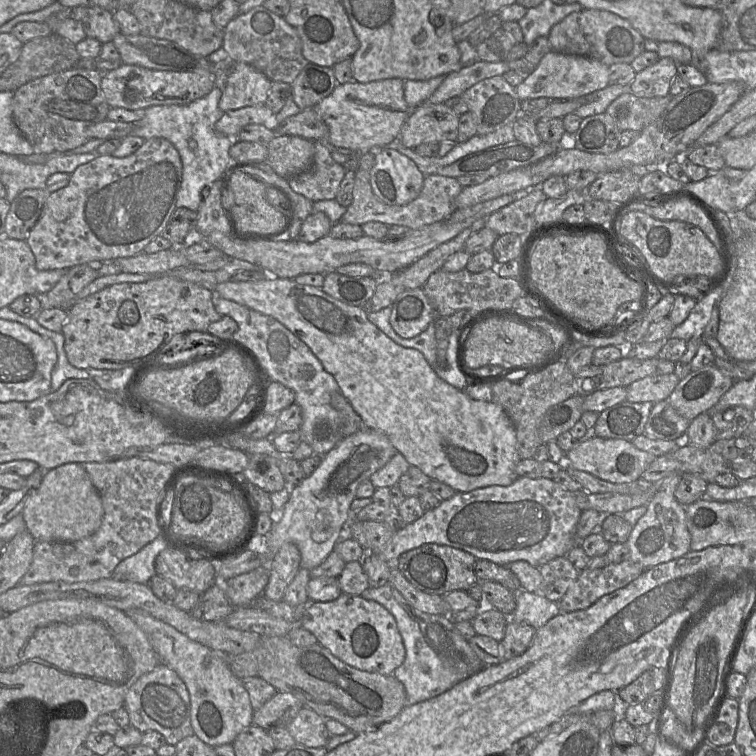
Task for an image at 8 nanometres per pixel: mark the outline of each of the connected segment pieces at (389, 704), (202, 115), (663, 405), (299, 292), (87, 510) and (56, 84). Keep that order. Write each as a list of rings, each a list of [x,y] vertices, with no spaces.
[[[287,636],[262,637],[258,646],[253,650],[228,655],[227,663],[232,673],[239,679],[243,680],[250,676],[260,677],[275,687],[277,691],[295,695],[301,700],[302,707],[314,710],[324,719],[333,718],[356,733],[376,729],[396,717],[405,707],[405,687],[392,674],[382,675],[352,667],[334,656],[319,643],[298,647]]]
[[[214,87],[209,94],[186,105],[156,105],[145,109],[144,117],[134,122],[132,136],[145,140],[164,138],[177,149],[182,162],[182,181],[177,195],[176,208],[198,211],[203,189],[220,180],[227,168],[233,164],[229,150],[234,142],[230,137],[219,135],[215,124],[224,112],[219,108],[221,91]]]
[[[668,400],[654,403],[643,435],[650,439],[676,440],[687,432],[690,421],[678,414]]]
[[[267,277],[255,282],[232,281],[231,279],[220,283],[214,290],[220,297],[234,301],[264,315],[271,316],[289,329],[295,336],[303,341],[320,360],[324,369],[330,373],[339,385],[340,392],[349,401],[355,412],[361,417],[364,428],[385,434],[398,453],[401,453],[408,463],[419,468],[432,480],[445,483],[456,492],[469,492],[477,488],[492,485],[508,486],[517,478],[515,468],[521,460],[518,452],[516,429],[505,410],[494,401],[482,401],[470,398],[464,390],[459,390],[442,380],[431,368],[423,354],[414,348],[405,348],[377,328],[367,318],[363,307],[345,304],[325,293],[321,288],[310,285],[302,285],[294,279]]]
[[[67,463],[44,471],[38,487],[28,498],[22,515],[36,541],[75,542],[94,534],[101,526],[104,510],[100,495],[80,463]]]
[[[72,68],[43,76],[13,92],[12,118],[20,132],[33,147],[34,153],[49,154],[75,149],[87,142],[86,129],[107,119],[109,105],[101,90],[103,73],[97,69]]]

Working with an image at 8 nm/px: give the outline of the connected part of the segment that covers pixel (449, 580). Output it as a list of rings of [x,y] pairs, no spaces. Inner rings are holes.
[[[425,543],[401,554],[394,566],[418,590],[444,596],[455,590],[467,591],[478,582],[475,575],[477,559],[467,551],[447,545]]]

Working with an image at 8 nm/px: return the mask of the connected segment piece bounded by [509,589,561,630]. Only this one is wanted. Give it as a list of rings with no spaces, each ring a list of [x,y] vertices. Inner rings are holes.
[[[520,590],[516,594],[516,608],[511,620],[531,625],[536,630],[561,613],[558,603],[550,601],[540,592]]]

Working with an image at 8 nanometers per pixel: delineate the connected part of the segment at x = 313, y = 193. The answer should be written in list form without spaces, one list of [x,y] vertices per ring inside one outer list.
[[[314,141],[315,155],[312,167],[288,179],[289,186],[312,202],[333,200],[345,177],[346,167],[332,158],[322,141]]]

